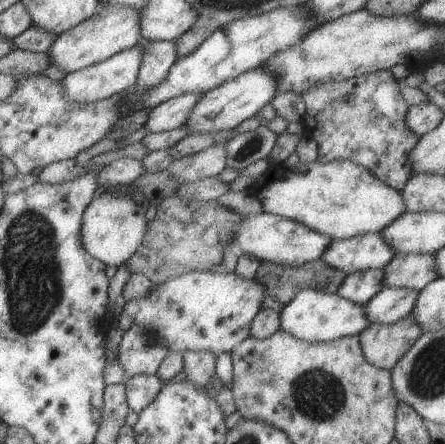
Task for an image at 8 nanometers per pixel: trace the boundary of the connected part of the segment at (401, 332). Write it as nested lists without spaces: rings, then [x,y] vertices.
[[[407,316],[391,325],[371,323],[358,338],[365,359],[370,364],[392,371],[422,334],[423,330],[414,318]]]

